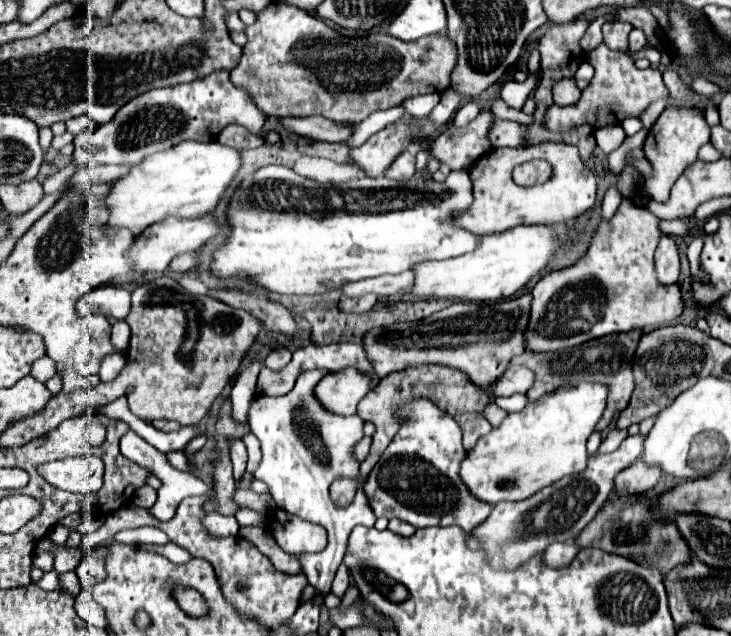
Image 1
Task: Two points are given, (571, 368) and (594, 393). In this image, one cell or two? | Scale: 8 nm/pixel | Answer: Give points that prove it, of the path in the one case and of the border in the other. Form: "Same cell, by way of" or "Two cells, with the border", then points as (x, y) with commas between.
Two cells, with the border (543, 396), (547, 393), (555, 392), (558, 388), (572, 387), (582, 382), (606, 385), (608, 387), (606, 409), (600, 421), (596, 424), (595, 431)

